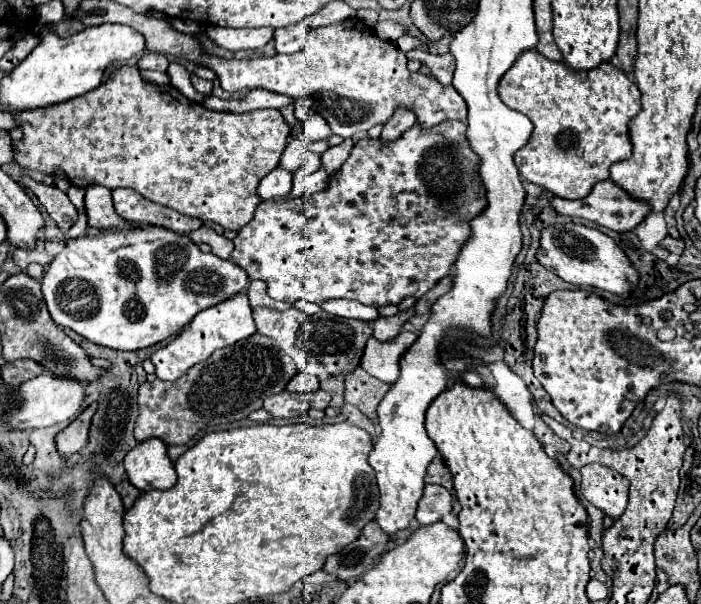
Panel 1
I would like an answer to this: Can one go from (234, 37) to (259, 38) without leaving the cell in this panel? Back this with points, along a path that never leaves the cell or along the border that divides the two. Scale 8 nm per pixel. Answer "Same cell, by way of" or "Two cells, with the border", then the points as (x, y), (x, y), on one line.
Same cell, by way of (246, 41)

